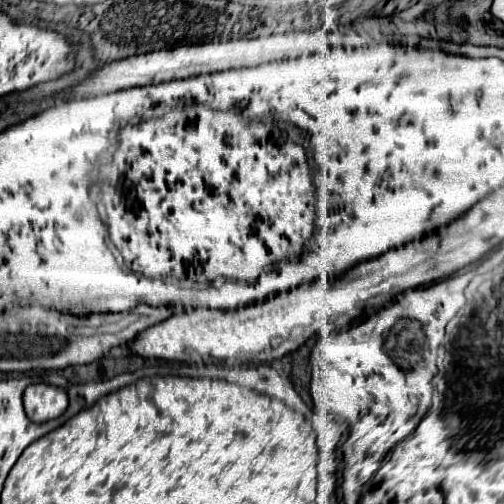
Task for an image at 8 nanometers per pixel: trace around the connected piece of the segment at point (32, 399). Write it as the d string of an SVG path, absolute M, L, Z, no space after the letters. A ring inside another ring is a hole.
M30 385L24 391L24 409L34 423L52 421L68 409L68 393L54 385Z

